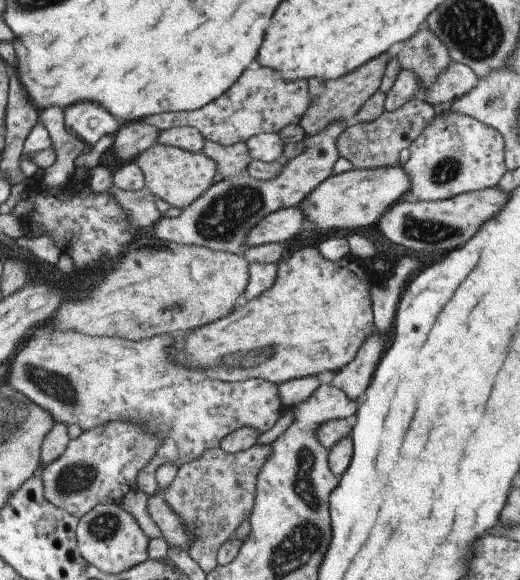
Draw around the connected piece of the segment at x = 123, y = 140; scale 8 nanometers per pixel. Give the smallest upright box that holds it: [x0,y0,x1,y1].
[112,121,161,160]

